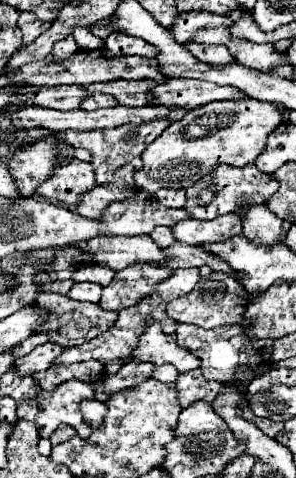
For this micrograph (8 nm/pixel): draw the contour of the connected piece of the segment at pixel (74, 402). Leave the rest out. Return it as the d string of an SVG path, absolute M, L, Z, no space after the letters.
M69 380L65 381L63 385L59 385L55 391L46 391L41 389L35 397L31 397L31 401L23 401L23 405L17 405L17 419L25 419L25 421L31 421L37 425L39 429L39 437L47 439L53 435L53 431L61 425L61 423L67 423L71 427L77 429L79 437L87 439L91 435L91 429L87 427L87 423L83 421L83 415L79 411L79 401L83 399L93 399L95 397L95 391L89 383L83 383L83 381Z

